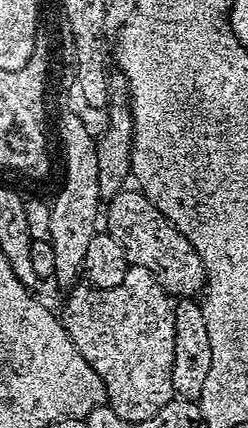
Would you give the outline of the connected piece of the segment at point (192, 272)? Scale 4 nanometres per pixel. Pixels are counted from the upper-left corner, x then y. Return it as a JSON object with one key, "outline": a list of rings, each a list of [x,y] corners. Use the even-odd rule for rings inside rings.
{"outline":[[[125,187],[108,198],[103,209],[104,232],[119,243],[129,265],[147,267],[147,271],[155,275],[155,279],[164,287],[166,293],[177,299],[196,298],[204,290],[207,280],[201,256],[164,217],[160,215],[141,217],[141,209],[145,213],[152,214],[154,207],[136,188],[133,189]],[[125,209],[129,209],[129,217],[125,217]]]}

